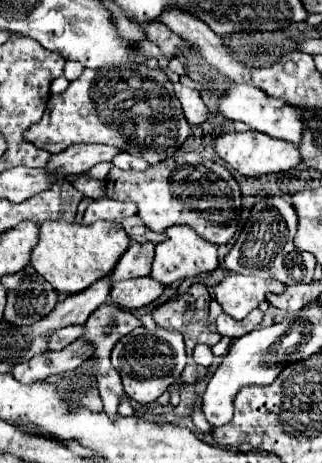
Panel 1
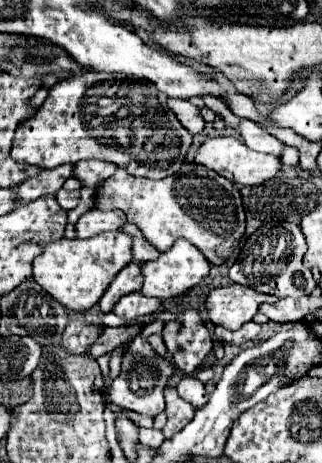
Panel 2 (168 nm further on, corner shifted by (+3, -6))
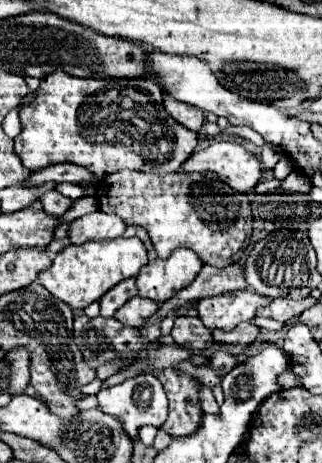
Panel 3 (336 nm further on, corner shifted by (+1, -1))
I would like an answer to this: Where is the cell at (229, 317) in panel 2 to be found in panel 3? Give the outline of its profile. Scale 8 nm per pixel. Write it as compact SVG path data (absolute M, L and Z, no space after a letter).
M252 289L224 293L208 299L200 299L196 309L198 317L208 329L234 329L242 321L250 321L258 307L268 305L272 299L258 295Z

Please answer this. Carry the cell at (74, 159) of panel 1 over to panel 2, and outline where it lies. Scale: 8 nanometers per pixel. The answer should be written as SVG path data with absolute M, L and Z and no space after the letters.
M62 164L62 166L56 166L54 170L42 170L38 176L22 182L16 188L14 200L18 204L26 204L36 198L54 196L70 176L72 176L72 164Z

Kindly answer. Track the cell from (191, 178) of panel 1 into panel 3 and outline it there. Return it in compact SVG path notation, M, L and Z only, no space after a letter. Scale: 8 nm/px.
M122 169L122 171L110 173L102 181L98 181L96 199L104 213L118 215L126 225L132 225L132 223L142 225L148 231L158 257L166 259L176 247L184 245L184 247L194 249L198 253L198 257L202 259L202 263L214 265L214 267L228 267L234 263L234 259L230 259L230 257L234 253L238 253L244 247L246 237L250 237L254 217L252 217L248 197L244 193L238 193L238 191L224 193L224 191L226 191L226 185L220 179L214 179L204 173L178 171L178 173L158 177L158 175L150 175L150 173Z

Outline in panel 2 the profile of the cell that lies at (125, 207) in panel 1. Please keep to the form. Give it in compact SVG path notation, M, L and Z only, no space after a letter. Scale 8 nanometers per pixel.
M90 210L76 222L76 238L90 238L102 232L120 230L120 226L126 224L126 214L122 210L102 212L102 210Z

